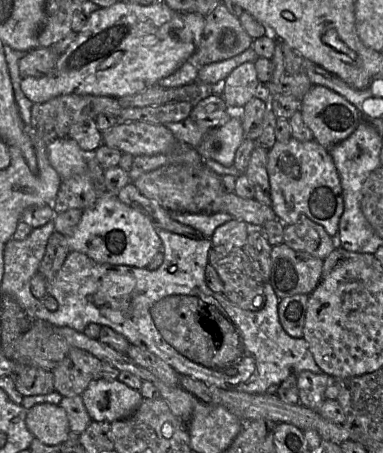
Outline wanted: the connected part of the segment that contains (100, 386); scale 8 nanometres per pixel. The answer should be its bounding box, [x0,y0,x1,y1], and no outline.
[81,378,144,423]

